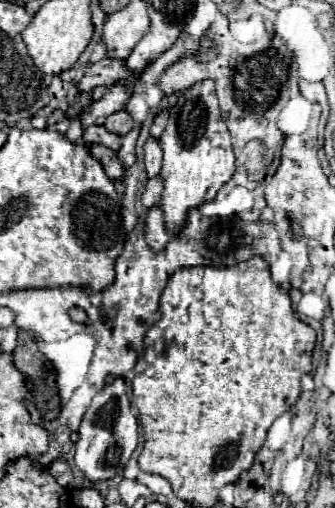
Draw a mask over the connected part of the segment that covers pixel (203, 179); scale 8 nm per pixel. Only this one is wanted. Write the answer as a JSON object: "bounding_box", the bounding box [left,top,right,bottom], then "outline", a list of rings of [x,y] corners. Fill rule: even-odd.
{"bounding_box":[160,78,236,234],"outline":[[[212,78],[196,82],[180,94],[174,108],[170,108],[168,126],[160,136],[160,144],[164,150],[160,172],[164,180],[164,192],[160,198],[160,208],[164,212],[168,232],[176,234],[182,230],[188,210],[214,200],[216,192],[234,174],[236,158],[232,150],[232,140],[224,120],[220,120],[216,84]]]}

